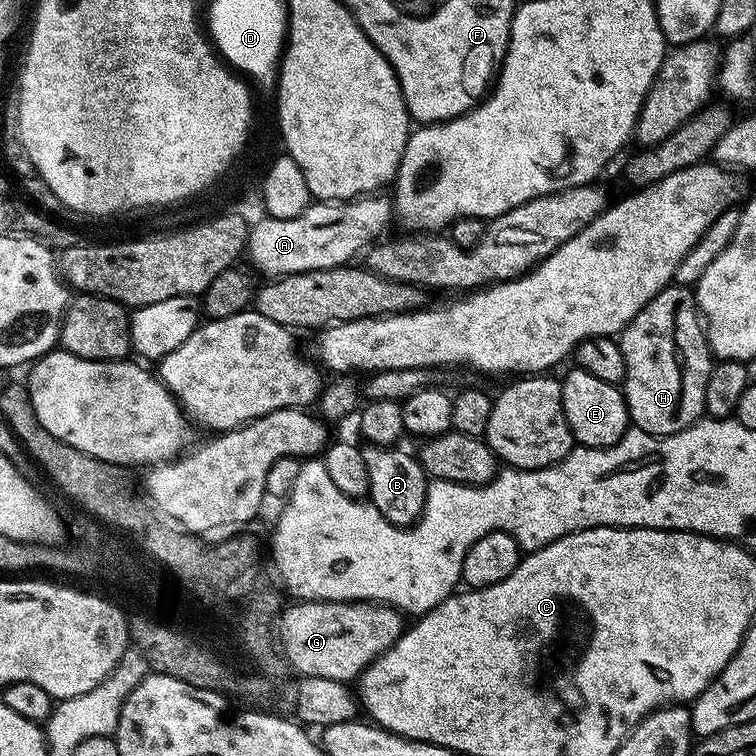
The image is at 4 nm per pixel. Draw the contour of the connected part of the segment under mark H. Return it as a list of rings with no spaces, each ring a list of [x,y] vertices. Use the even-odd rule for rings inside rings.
[[[691,287],[663,288],[619,333],[618,343],[626,362],[624,401],[635,427],[651,436],[669,436],[705,415],[706,382],[714,357]]]

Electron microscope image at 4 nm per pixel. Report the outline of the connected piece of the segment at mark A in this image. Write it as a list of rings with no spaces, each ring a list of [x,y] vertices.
[[[369,194],[358,196],[355,200],[325,200],[323,202],[313,202],[308,205],[307,210],[298,218],[282,218],[274,220],[263,218],[257,224],[251,225],[246,241],[246,256],[252,259],[251,267],[257,273],[261,272],[261,277],[275,278],[278,276],[289,276],[299,272],[309,272],[310,270],[326,270],[327,268],[343,268],[356,255],[363,253],[373,242],[379,241],[385,235],[388,223],[394,220],[394,204],[388,200],[384,194]]]

